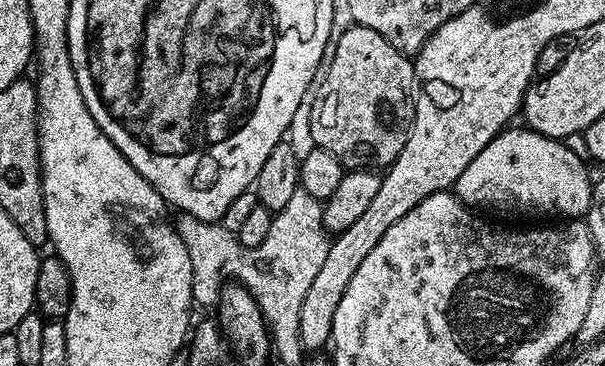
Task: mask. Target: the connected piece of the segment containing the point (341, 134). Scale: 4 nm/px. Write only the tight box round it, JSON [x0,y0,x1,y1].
[310,27,415,170]

